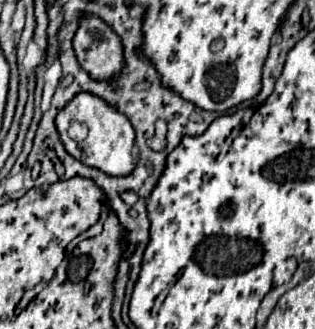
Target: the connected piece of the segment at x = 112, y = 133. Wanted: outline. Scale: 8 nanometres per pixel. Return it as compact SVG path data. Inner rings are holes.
M80 93L76 95L56 117L56 127L60 131L60 137L66 145L66 151L76 157L78 161L82 161L88 167L96 167L100 171L104 171L106 175L114 175L114 177L126 177L136 169L136 157L134 157L134 127L130 123L128 117L124 117L120 111L114 111L106 101L102 101L100 97L92 97L92 93ZM78 121L88 125L90 133L82 143L76 143L74 139L68 137L68 127Z

